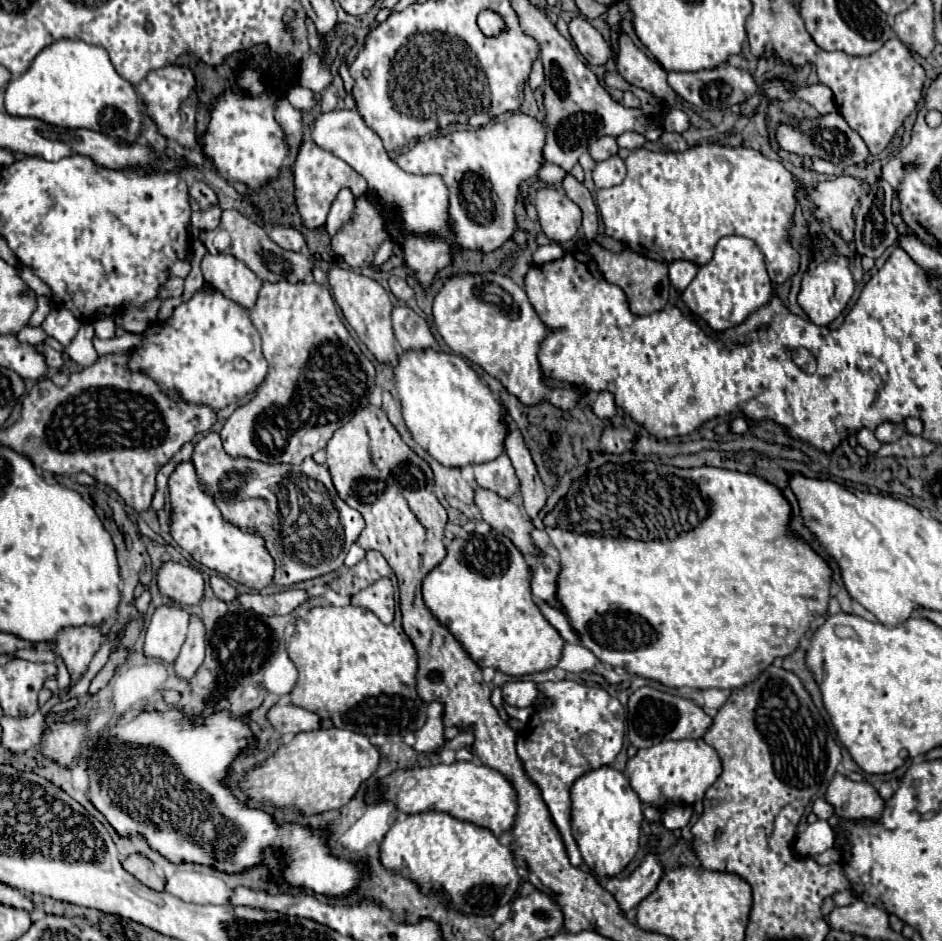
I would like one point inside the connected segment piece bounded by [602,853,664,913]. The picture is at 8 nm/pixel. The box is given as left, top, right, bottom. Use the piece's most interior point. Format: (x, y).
(628, 891)

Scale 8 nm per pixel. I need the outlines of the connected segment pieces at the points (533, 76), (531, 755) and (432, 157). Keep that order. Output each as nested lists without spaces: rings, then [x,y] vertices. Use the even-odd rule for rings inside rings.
[[[540,59],[532,63],[532,73],[530,73],[528,82],[533,91],[544,83],[544,70]]]
[[[546,681],[538,685],[536,711],[522,731],[518,731],[516,753],[524,765],[528,777],[538,785],[542,799],[558,827],[568,859],[572,865],[580,865],[582,857],[578,845],[570,833],[570,787],[572,783],[584,775],[582,767],[570,767],[564,761],[564,747],[574,745],[580,755],[588,761],[592,769],[612,765],[616,755],[622,749],[624,741],[624,707],[618,699],[610,697],[602,687],[586,687],[576,681]],[[550,701],[550,707],[542,703]]]
[[[514,113],[504,121],[496,121],[494,125],[480,127],[474,131],[454,131],[446,137],[432,137],[428,141],[418,141],[414,149],[396,157],[396,163],[414,175],[430,175],[436,173],[444,179],[450,189],[450,221],[454,225],[452,241],[426,239],[418,235],[404,235],[398,229],[398,221],[390,217],[388,231],[396,243],[404,247],[406,265],[414,271],[416,279],[428,287],[434,275],[446,267],[452,259],[452,247],[462,249],[478,249],[490,253],[504,245],[512,233],[516,231],[514,221],[514,205],[518,197],[520,185],[536,175],[542,165],[542,149],[544,149],[544,123],[536,117]]]

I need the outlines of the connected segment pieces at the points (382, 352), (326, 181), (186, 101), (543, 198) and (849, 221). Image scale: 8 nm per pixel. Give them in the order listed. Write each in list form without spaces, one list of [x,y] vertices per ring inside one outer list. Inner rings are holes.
[[[330,267],[326,275],[328,275],[336,303],[340,305],[346,321],[356,331],[360,341],[376,355],[378,361],[386,361],[390,365],[396,365],[398,355],[396,355],[394,345],[392,345],[394,331],[392,331],[392,317],[390,317],[392,303],[388,299],[388,293],[384,291],[384,287],[370,277],[364,277],[360,273],[352,273],[352,271],[340,269],[340,267]]]
[[[314,141],[302,143],[298,155],[294,157],[294,175],[296,175],[296,205],[304,219],[304,225],[310,229],[322,227],[326,223],[330,205],[342,187],[348,187],[356,197],[368,193],[368,185],[360,173],[356,173],[348,163],[344,163],[334,153],[320,149]]]
[[[168,65],[162,69],[152,71],[140,85],[138,85],[138,93],[144,99],[144,105],[150,113],[150,117],[154,119],[158,131],[172,139],[178,141],[182,147],[196,147],[196,139],[194,139],[194,125],[196,125],[196,91],[194,91],[194,75],[188,67],[182,65]]]
[[[542,187],[534,197],[534,205],[542,231],[550,241],[566,243],[576,237],[582,221],[582,211],[562,191],[554,187]]]
[[[842,175],[834,181],[820,183],[812,193],[812,201],[818,219],[826,221],[834,231],[840,231],[846,241],[854,237],[852,209],[860,201],[860,183],[854,177]]]

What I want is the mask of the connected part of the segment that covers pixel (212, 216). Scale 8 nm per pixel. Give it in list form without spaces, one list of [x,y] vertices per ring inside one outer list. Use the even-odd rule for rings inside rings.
[[[212,207],[208,211],[194,211],[192,213],[192,227],[198,227],[202,231],[206,229],[216,229],[220,223],[220,207]]]

